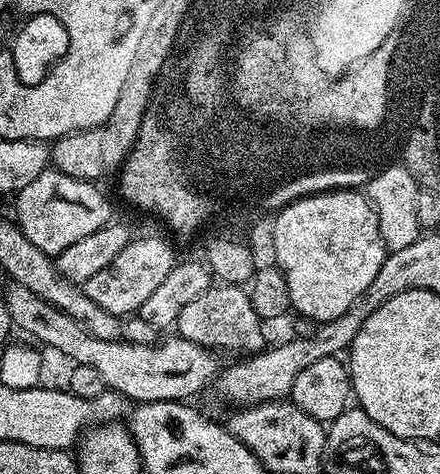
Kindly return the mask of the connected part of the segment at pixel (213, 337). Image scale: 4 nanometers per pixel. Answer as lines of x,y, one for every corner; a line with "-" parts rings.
225,284
211,285
209,290
196,296
196,300
184,304
184,308
180,308
180,316
176,323
177,337
192,340
215,352
231,350
232,353
238,354
234,356
259,353
264,346
262,329
264,329
264,323
252,308
249,293
241,286

